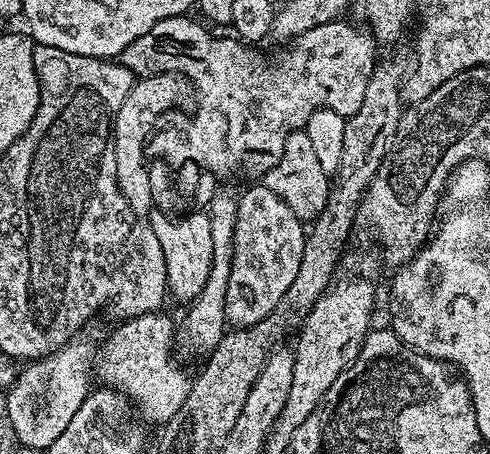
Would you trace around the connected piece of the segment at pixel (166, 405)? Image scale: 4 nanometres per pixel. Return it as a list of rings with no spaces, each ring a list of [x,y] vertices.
[[[155,312],[119,321],[115,326],[118,327],[107,336],[102,351],[96,354],[96,374],[102,377],[101,385],[130,397],[144,421],[169,422],[180,404],[188,400],[192,381],[170,355],[170,345],[176,342],[176,322],[174,326],[166,312]]]

